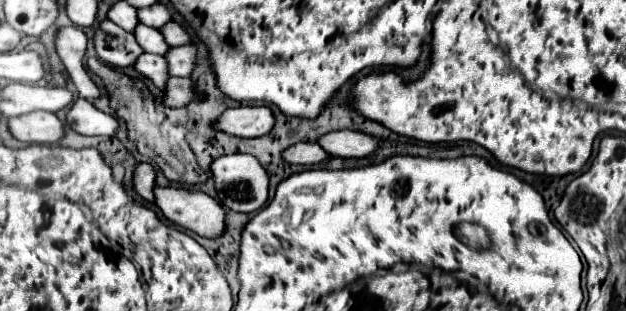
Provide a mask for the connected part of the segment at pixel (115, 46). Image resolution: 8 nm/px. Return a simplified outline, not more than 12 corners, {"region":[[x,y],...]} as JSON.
{"region":[[99,22],[95,50],[103,62],[135,66],[143,54],[135,34]]}

